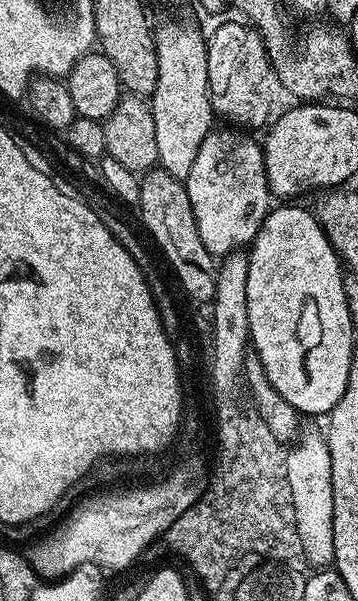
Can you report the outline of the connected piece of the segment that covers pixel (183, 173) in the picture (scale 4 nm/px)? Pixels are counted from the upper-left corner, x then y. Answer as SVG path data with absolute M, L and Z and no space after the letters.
M165 21L156 26L159 79L151 98L155 119L155 144L159 146L157 165L175 179L184 181L191 175L195 155L203 139L214 128L215 114L210 101L207 79L206 34L189 21Z

